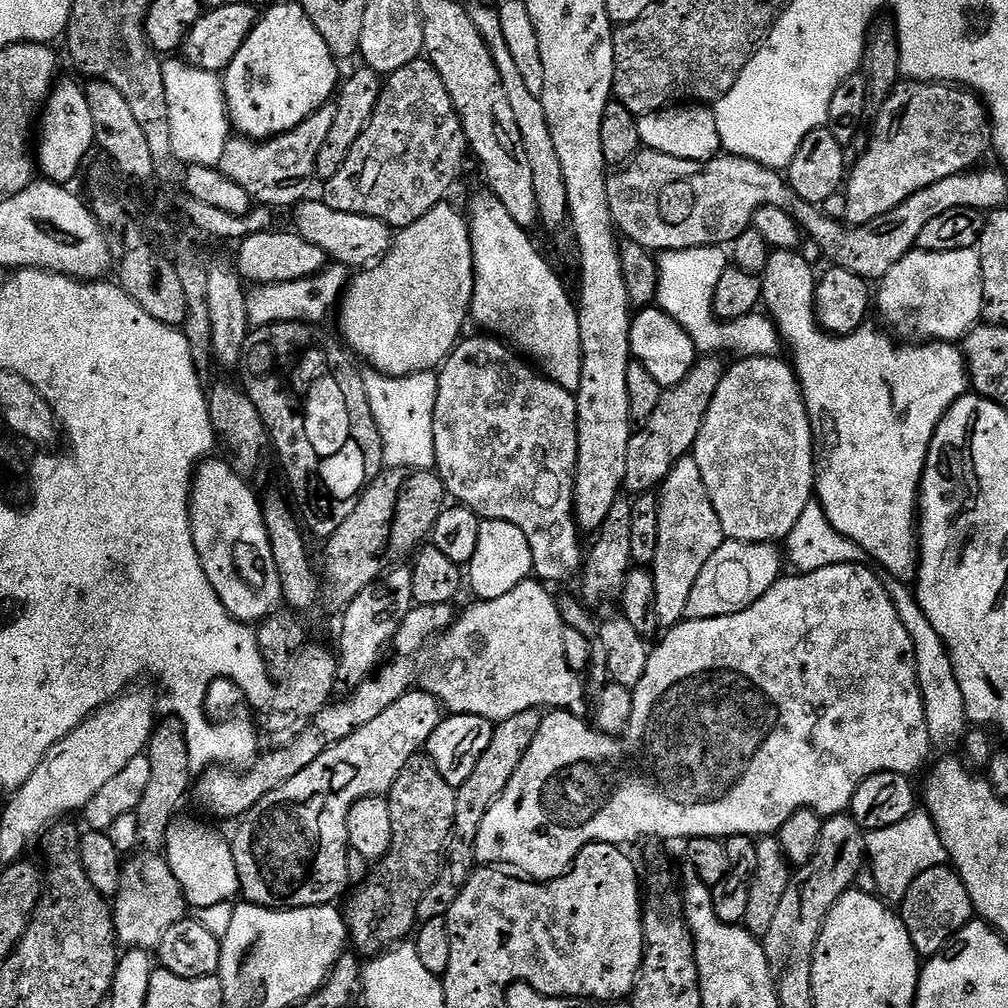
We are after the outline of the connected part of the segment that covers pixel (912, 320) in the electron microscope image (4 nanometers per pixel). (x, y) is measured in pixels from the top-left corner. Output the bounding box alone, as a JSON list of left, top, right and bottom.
[874,248,984,342]

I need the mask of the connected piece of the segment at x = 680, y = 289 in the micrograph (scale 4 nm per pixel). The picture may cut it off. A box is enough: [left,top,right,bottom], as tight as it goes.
[655,246,786,358]

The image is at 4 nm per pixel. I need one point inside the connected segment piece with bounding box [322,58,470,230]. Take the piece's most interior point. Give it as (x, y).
(413, 149)

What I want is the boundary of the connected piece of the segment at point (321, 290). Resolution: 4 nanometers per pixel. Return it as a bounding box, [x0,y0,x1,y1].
[248,266,350,328]

